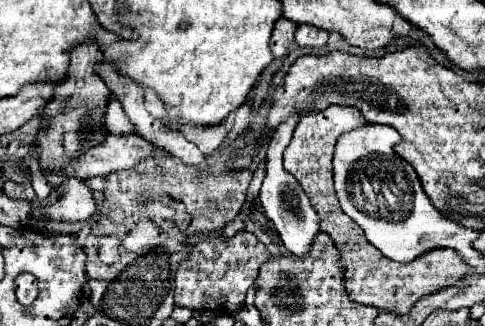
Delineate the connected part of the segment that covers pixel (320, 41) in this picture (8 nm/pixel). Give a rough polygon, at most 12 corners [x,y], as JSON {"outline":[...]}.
{"outline":[[299,25],[295,43],[323,47],[329,33],[315,25]]}

